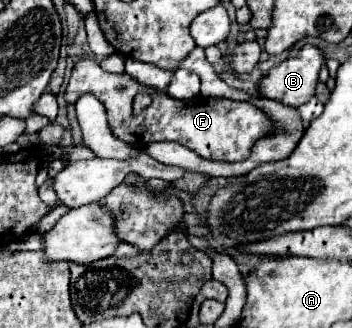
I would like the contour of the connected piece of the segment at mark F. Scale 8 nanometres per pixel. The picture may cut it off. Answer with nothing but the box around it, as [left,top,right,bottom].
[64,58,274,162]

